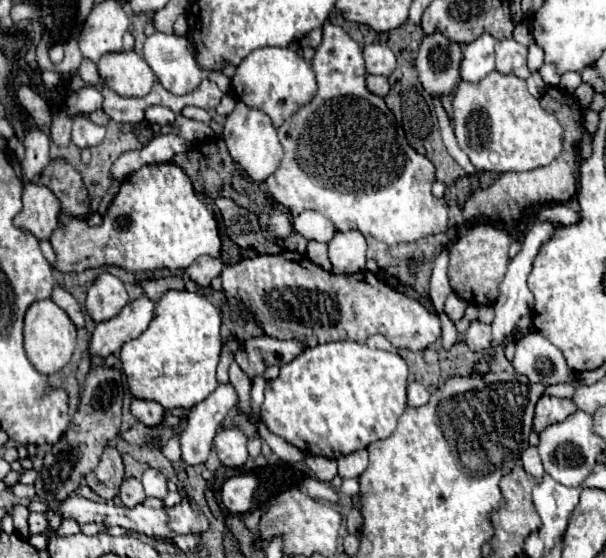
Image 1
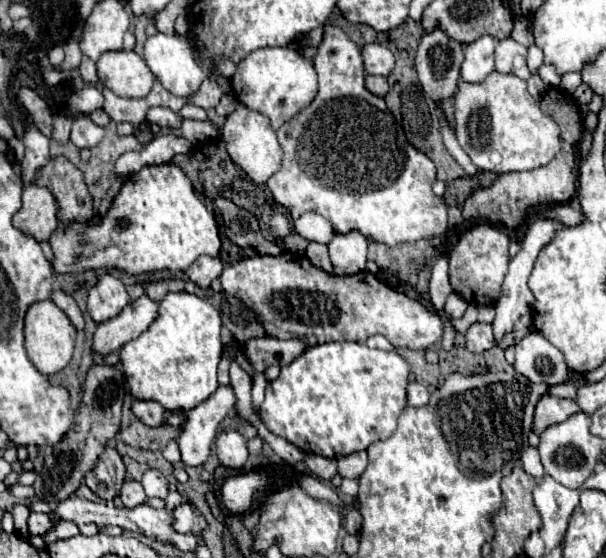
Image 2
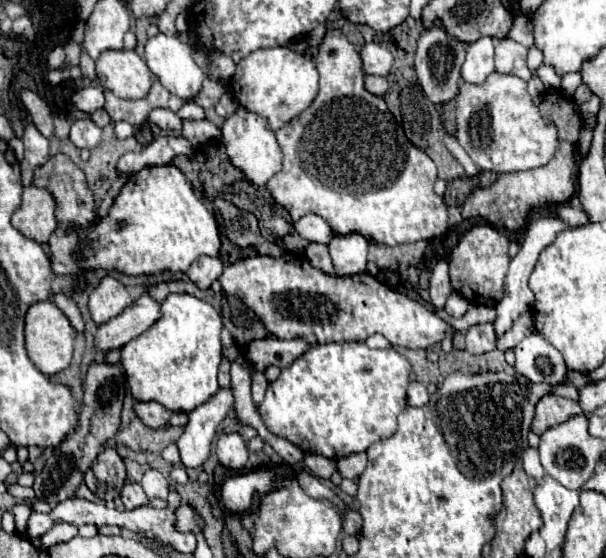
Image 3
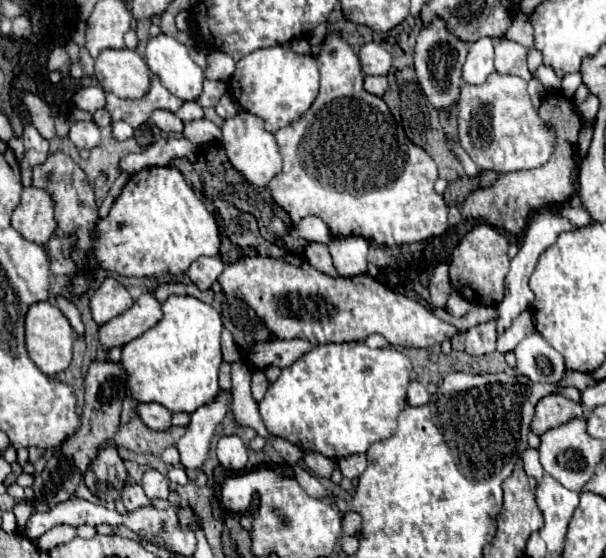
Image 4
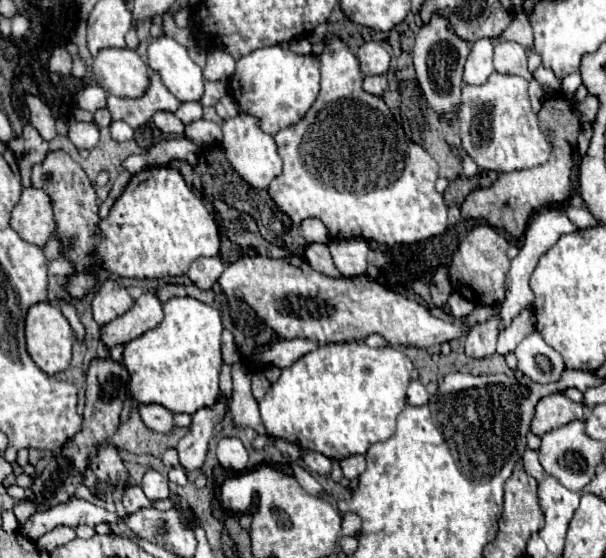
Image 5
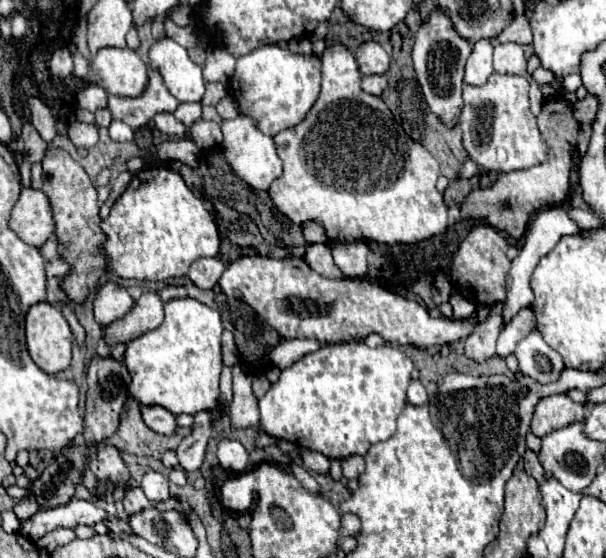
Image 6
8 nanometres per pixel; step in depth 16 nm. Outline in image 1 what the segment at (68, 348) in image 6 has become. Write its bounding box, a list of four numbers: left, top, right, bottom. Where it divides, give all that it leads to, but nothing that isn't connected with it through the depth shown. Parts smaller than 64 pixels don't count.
[24,300,76,376]

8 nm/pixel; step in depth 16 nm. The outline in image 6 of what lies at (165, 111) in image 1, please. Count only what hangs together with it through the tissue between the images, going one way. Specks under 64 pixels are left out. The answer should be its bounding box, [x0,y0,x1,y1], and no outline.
[152,112,188,138]

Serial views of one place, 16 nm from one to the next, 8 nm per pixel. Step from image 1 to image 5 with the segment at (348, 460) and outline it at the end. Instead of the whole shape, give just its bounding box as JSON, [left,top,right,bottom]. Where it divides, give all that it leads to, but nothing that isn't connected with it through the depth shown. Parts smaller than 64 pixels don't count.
[340,454,366,480]

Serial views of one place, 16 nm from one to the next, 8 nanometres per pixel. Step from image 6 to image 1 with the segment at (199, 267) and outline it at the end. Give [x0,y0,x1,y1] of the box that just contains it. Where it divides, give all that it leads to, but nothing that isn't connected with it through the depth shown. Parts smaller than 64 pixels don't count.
[186,256,222,288]

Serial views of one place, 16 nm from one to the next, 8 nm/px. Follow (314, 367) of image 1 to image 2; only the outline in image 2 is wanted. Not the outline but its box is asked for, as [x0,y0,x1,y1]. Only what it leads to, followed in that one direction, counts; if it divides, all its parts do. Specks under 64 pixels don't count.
[260,342,410,458]

